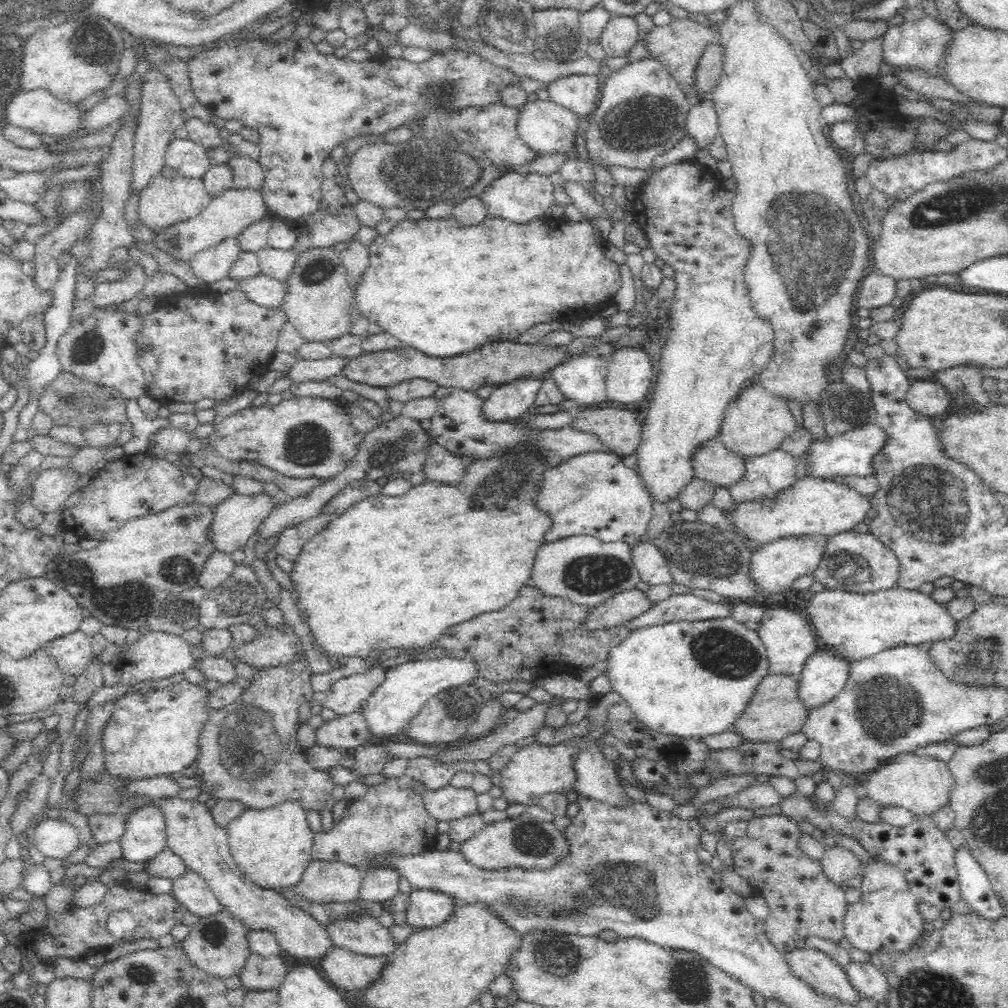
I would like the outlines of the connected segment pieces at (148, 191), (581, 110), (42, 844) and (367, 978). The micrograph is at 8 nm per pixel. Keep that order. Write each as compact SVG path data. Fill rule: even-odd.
M166 166L154 177L151 184L142 190L138 206L138 216L142 224L152 233L160 232L178 222L190 220L210 205L211 197L205 190L202 178L186 179Z
M582 74L558 78L545 88L550 101L565 106L582 119L597 108L602 83L598 76Z
M61 818L38 823L33 844L47 858L60 859L68 857L80 845L76 827Z
M334 947L322 958L325 978L336 987L364 992L370 988L384 968L391 964L391 955L363 955L345 948Z

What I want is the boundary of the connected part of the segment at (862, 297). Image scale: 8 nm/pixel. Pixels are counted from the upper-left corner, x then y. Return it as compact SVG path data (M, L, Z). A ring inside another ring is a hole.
M874 270L862 280L856 306L872 309L890 304L896 296L896 282L892 275Z

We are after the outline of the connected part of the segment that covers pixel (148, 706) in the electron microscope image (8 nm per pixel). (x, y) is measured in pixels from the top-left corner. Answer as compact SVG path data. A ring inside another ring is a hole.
M188 680L174 682L167 688L150 690L145 695L135 691L125 694L116 702L116 710L104 724L104 764L114 775L128 775L130 779L138 780L160 775L174 774L196 763L200 756L200 734L210 720L211 708L208 706L210 692L204 686L192 684Z

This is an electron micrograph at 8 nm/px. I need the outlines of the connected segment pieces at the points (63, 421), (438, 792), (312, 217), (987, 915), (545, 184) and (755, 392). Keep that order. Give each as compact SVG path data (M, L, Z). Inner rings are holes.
M62 369L54 380L43 386L35 403L40 412L47 414L53 420L54 425L74 426L78 430L86 430L98 424L125 424L127 402L118 387L102 385Z
M446 785L424 792L427 812L437 821L450 822L478 813L478 800L472 787Z
M332 177L323 180L322 193L322 204L316 212L291 220L292 226L296 229L296 244L294 250L297 254L314 245L325 247L326 245L335 245L337 242L351 240L363 226L360 219L358 219L356 209L354 209L356 206L348 202L342 186L338 186Z
M967 847L956 849L955 860L961 898L969 904L970 910L986 920L1004 918L1000 899L994 894L986 873L974 860L969 849Z
M527 170L506 172L488 184L480 198L486 205L488 215L522 224L542 217L549 206L554 204L556 186L550 183L548 177L538 173L530 173Z
M758 383L747 386L724 414L718 439L732 454L743 459L750 456L765 456L768 452L779 448L796 429L795 417L790 413L788 405L779 398L774 398Z

